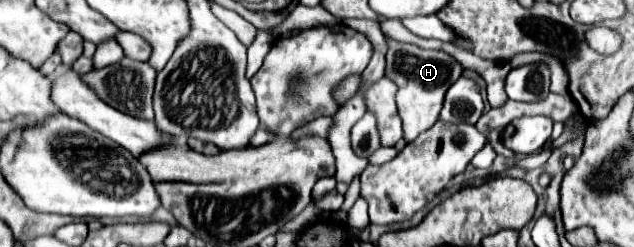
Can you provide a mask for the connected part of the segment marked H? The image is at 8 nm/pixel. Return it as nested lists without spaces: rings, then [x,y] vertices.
[[[389,41],[385,77],[395,81],[395,85],[399,87],[397,107],[403,119],[403,131],[405,131],[403,139],[407,143],[411,143],[413,139],[417,139],[417,135],[435,125],[443,105],[443,95],[447,93],[447,87],[451,87],[451,83],[455,83],[455,79],[461,77],[461,73],[463,67],[459,65],[459,61],[455,61],[445,51],[431,51],[431,49],[421,49],[413,43]]]

